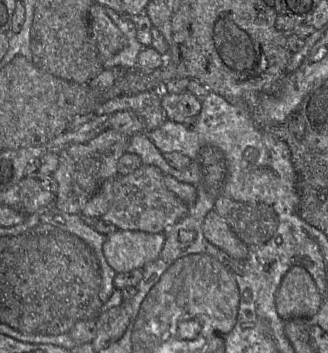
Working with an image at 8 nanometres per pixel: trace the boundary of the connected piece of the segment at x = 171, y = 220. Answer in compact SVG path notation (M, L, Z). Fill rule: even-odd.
M151 165L141 166L128 175L114 178L113 200L108 211L99 219L114 225L119 230L163 233L163 231L185 218L189 206L168 190L163 172Z

